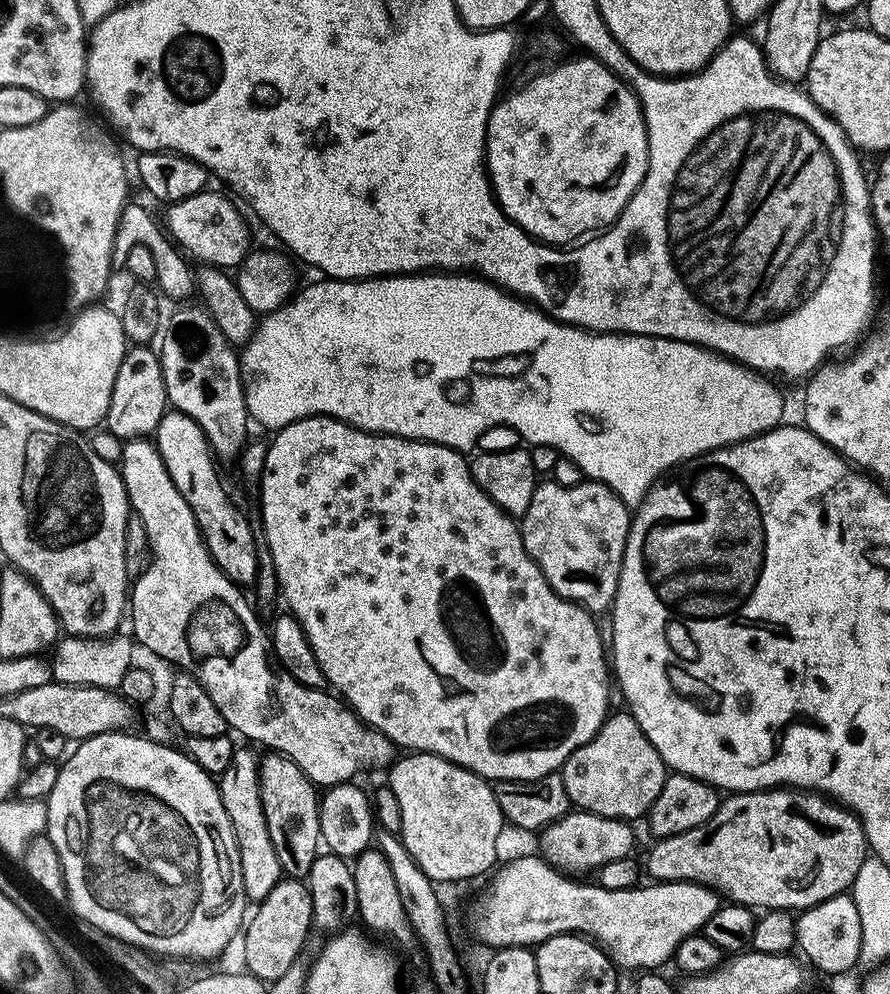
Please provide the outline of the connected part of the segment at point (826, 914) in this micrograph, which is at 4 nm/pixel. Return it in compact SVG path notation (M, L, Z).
M851 895L835 896L818 906L803 909L796 920L796 941L799 951L804 951L803 959L825 972L825 977L855 969L862 960L862 922Z

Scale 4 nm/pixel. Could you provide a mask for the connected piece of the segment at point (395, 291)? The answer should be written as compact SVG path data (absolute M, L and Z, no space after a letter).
M409 274L378 276L371 280L320 278L317 284L302 292L277 312L267 313L238 356L246 381L244 397L248 403L248 415L255 423L257 420L262 427L271 430L286 428L307 416L333 416L363 432L402 436L406 440L429 440L447 448L469 450L479 442L480 436L501 424L504 428L513 428L522 439L528 440L524 442L529 445L545 444L555 448L561 457L573 460L589 481L605 484L622 498L624 504L639 506L652 485L677 466L715 448L725 448L727 444L737 444L739 440L769 432L783 421L780 419L784 416L784 400L779 390L768 381L771 379L761 378L753 369L745 368L719 352L709 352L707 348L681 340L664 340L660 336L601 334L573 328L545 316L539 308L472 274Z

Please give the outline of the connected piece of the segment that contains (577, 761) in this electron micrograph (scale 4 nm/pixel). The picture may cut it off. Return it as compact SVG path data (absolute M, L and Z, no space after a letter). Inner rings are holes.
M621 710L617 716L609 715L598 735L586 746L574 750L559 773L573 809L625 822L636 822L650 811L670 774L650 738L642 734L635 716L627 710Z

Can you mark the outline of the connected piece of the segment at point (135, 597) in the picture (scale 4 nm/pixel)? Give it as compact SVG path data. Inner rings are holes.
M148 438L127 441L120 453L118 471L124 479L131 511L140 515L148 531L148 540L152 543L152 565L137 582L135 579L130 590L130 632L135 643L140 646L145 644L154 655L172 664L181 664L184 667L181 669L194 677L206 694L210 694L214 706L218 706L233 733L241 732L246 739L253 740L248 741L253 745L265 744L268 750L275 749L279 755L290 757L317 786L351 781L355 777L352 775L363 768L387 769L394 760L392 741L368 727L351 707L341 703L331 691L307 688L287 672L277 671L274 667L270 659L270 636L265 625L264 628L260 625L255 610L240 593L243 591L224 575L208 553L200 527L196 524L196 516L178 486L174 486L155 443Z

